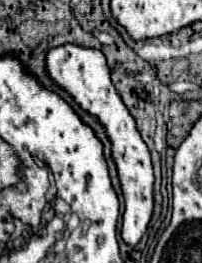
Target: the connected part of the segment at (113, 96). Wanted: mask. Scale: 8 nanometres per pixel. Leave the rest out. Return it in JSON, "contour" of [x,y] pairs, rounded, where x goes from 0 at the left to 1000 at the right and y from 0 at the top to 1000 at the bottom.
{"contour":[[[322,167],[322,175],[282,175],[233,198],[223,266],[233,266],[243,297],[391,395],[401,418],[460,433],[520,487],[520,510],[550,540],[550,593],[579,631],[609,753],[619,753],[599,905],[619,928],[668,935],[698,913],[698,897],[718,890],[728,852],[757,814],[757,631],[748,631],[738,563],[698,532],[698,510],[678,502],[658,441],[619,411],[599,365],[579,357],[579,342],[550,312],[520,213],[490,190]]]}

